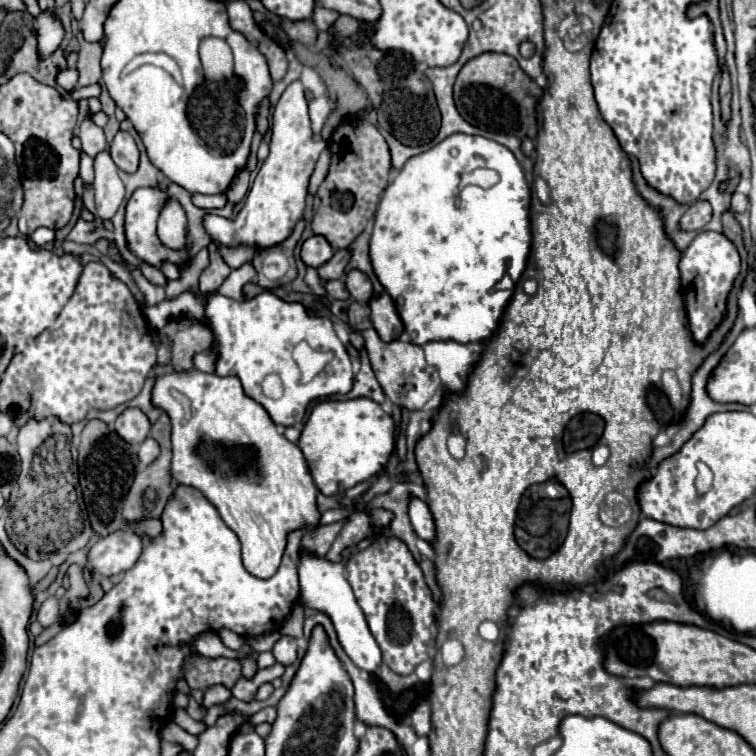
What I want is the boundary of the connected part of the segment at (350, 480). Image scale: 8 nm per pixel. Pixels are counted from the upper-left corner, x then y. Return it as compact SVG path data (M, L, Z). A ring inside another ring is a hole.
M372 399L322 401L312 409L298 447L304 453L316 487L324 495L336 495L356 483L368 481L384 469L394 449L394 429L396 423L392 415Z

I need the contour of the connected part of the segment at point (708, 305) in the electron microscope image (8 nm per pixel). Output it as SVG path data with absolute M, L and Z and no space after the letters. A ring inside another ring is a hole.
M720 233L696 235L694 241L688 245L688 249L682 253L682 259L680 259L682 285L694 291L694 297L686 299L688 329L692 333L692 339L698 345L702 345L708 339L708 335L716 329L716 325L722 323L726 315L726 299L738 273L740 273L740 255L734 243Z

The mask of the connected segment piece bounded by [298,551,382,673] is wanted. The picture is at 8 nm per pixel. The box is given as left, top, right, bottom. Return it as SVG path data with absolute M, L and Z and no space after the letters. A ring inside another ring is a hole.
M302 551L300 563L298 563L298 577L300 577L298 603L328 615L334 629L336 629L336 635L338 635L338 641L340 641L344 653L352 659L352 663L356 667L360 667L368 673L374 673L378 669L378 665L382 663L382 651L366 625L364 613L354 599L354 593L352 593L352 587L348 585L348 579L344 577L344 565L328 561L326 557L312 555L308 551Z

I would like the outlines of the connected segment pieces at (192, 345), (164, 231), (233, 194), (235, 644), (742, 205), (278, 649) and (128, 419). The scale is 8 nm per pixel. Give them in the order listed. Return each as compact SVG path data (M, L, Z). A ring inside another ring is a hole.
M172 319L164 329L160 329L172 343L172 365L174 371L190 369L196 353L212 345L212 331L196 319Z
M168 199L158 217L158 239L168 249L184 249L186 245L186 213L176 199Z
M244 167L244 169L240 169L240 173L234 177L234 181L230 183L230 187L228 187L228 191L226 191L228 201L230 201L230 203L242 201L242 199L246 197L246 193L248 193L248 187L250 187L250 173L248 173L248 169Z
M222 629L222 631L220 631L220 639L222 639L222 643L224 643L226 647L230 647L230 649L240 649L242 643L244 643L244 639L242 639L240 635L236 635L236 633L228 631L228 629Z
M734 193L732 195L732 201L730 201L730 207L732 207L732 211L736 211L736 213L744 213L746 209L748 209L748 197L744 195L744 193Z
M282 637L276 645L274 645L274 649L272 649L272 653L274 653L274 657L276 657L276 661L278 663L282 663L282 665L292 665L294 661L296 661L296 639L294 637Z
M126 409L118 415L114 423L114 431L130 445L142 443L150 433L150 421L140 409Z

